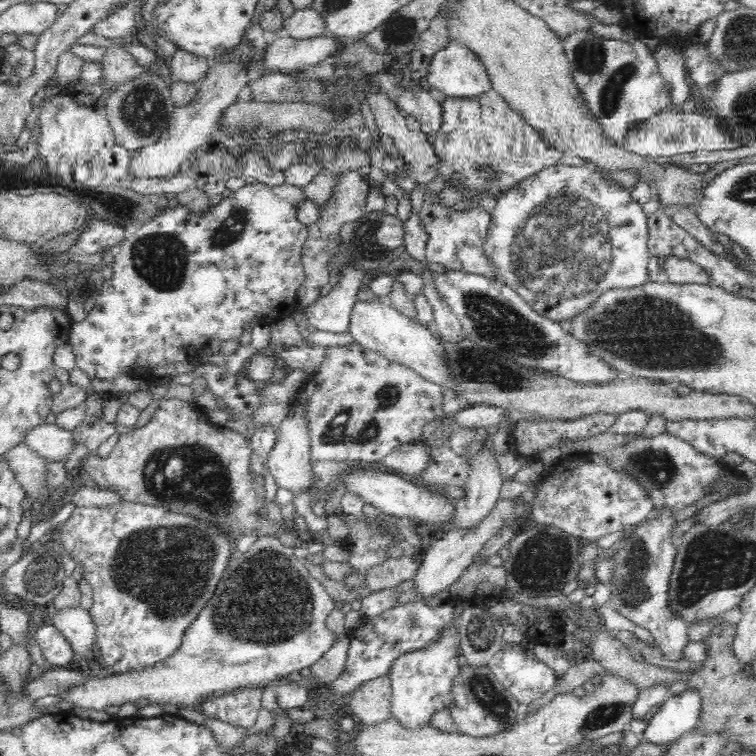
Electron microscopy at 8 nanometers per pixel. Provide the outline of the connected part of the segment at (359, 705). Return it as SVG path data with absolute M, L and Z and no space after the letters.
M391 671L366 680L351 693L353 717L360 719L364 726L375 725L392 717L390 675Z

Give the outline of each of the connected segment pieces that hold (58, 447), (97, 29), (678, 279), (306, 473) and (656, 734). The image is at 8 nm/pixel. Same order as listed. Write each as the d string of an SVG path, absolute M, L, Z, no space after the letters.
M42 422L25 433L23 443L46 460L60 461L67 457L68 461L72 452L72 432L58 426L56 422Z
M130 1L126 3L121 9L106 16L103 20L96 22L92 27L88 28L89 32L94 32L96 36L102 38L120 38L129 36L135 30L135 14L138 1Z
M670 255L662 260L670 283L710 285L712 282L711 272L689 258Z
M288 418L282 422L282 436L277 438L276 448L270 454L270 474L274 477L279 488L292 492L295 496L310 491L316 480L316 472L311 466L310 438L308 428L301 418Z
M697 688L671 695L658 708L644 731L644 741L661 744L676 740L682 732L697 728L704 712L704 699Z

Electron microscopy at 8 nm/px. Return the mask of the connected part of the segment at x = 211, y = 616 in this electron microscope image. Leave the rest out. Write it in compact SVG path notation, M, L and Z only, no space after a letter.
M276 533L259 535L248 552L228 566L211 601L187 628L176 654L153 667L122 673L111 679L92 679L61 696L76 707L97 711L138 698L145 698L151 704L197 708L212 694L220 695L238 686L269 685L274 679L311 668L338 642L342 633L327 625L327 618L334 609L333 600L322 582L310 576L305 564L296 558L294 547L284 546Z

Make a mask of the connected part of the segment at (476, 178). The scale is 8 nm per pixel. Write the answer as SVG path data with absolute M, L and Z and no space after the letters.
M498 92L471 99L445 97L442 106L443 125L434 135L434 144L443 160L439 174L451 178L448 185L488 190L497 197L526 176L558 163L564 154L547 142L539 128L528 124L521 112L512 110Z

